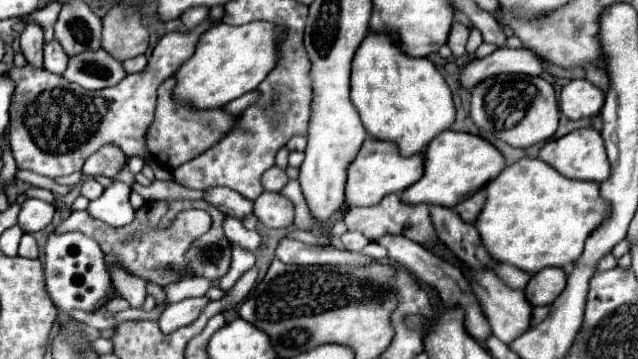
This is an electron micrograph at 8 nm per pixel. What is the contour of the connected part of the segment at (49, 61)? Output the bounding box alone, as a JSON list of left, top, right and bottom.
[43,39,69,75]

